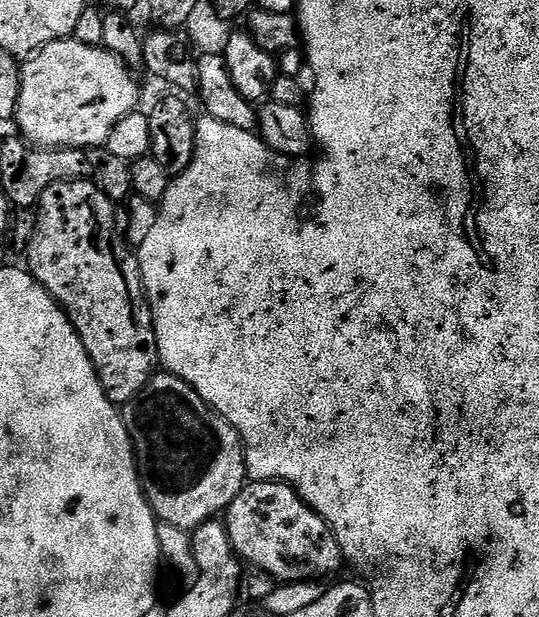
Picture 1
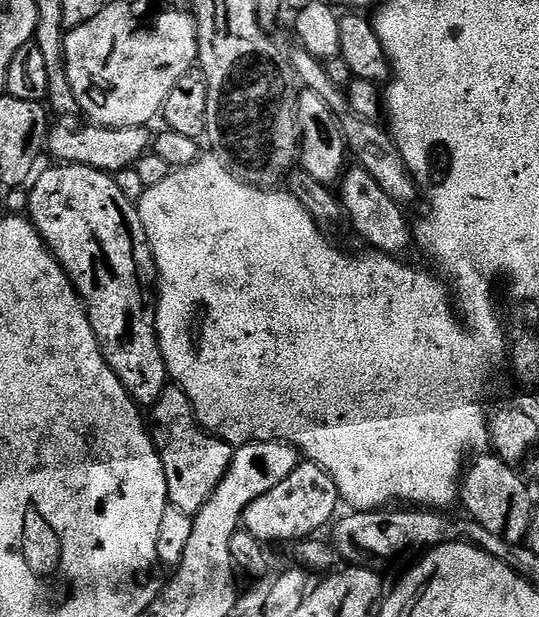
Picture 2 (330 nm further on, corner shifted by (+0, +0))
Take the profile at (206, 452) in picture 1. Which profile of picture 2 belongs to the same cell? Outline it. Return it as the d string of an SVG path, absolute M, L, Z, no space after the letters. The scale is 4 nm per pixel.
M178 387L165 388L156 403L151 405L150 412L152 441L156 444L156 452L166 474L169 505L193 517L198 510L202 510L210 494L214 494L218 482L222 482L232 461L233 445L201 428L196 421L190 398L186 398L184 391Z

